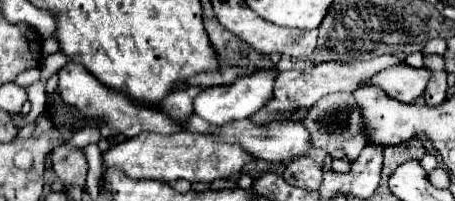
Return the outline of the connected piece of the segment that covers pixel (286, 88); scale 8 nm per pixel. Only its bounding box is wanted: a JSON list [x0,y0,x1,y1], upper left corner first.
[252,54,406,124]

